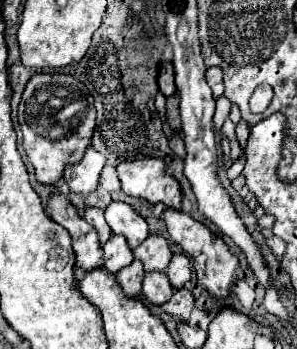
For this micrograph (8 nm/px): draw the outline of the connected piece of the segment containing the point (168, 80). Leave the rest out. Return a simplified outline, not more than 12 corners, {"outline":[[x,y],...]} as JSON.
{"outline":[[169,61],[159,69],[159,89],[165,97],[177,91]]}

